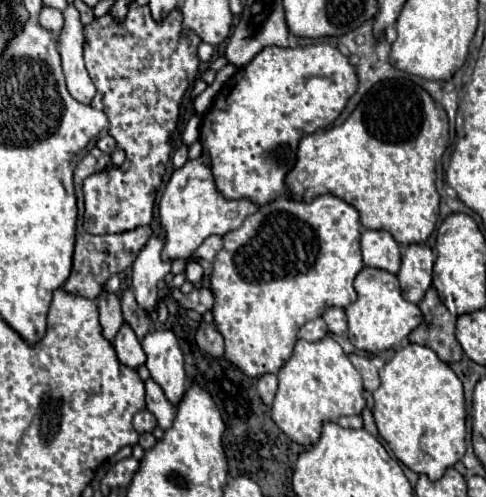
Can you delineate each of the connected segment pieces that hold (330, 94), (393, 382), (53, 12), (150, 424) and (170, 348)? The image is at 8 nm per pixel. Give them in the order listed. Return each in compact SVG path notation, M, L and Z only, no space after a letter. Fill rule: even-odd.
M312 43L304 47L264 47L246 67L222 87L214 99L214 107L202 117L200 139L204 151L212 159L212 173L216 187L226 199L248 197L258 205L266 205L286 193L284 177L296 163L298 139L318 129L330 127L346 107L348 99L356 93L358 75L348 55L342 55L328 43Z
M410 343L396 351L396 355L380 369L380 387L374 391L374 419L380 437L390 445L392 453L414 473L424 473L432 481L440 479L448 467L452 467L466 453L466 407L462 381L450 369L448 363L440 361L438 355L424 345Z
M44 7L42 13L40 13L40 25L48 31L54 31L54 33L60 33L62 25L64 25L64 19L62 19L62 13L58 9L52 9L52 7Z
M142 409L134 415L134 429L138 433L146 433L146 431L152 431L156 427L156 417L148 411L148 409Z
M170 329L150 331L142 339L142 347L148 357L146 367L150 377L164 389L166 397L178 405L186 391L184 357L178 345L178 337Z

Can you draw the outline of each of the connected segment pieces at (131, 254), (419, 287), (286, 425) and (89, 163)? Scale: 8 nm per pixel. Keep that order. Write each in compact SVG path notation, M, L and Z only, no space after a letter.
M78 219L74 265L72 265L72 273L70 273L68 281L64 283L64 289L68 293L78 293L82 297L96 299L98 293L102 291L104 283L108 281L108 277L116 275L116 273L124 273L134 263L134 259L138 257L138 253L142 251L144 243L148 243L150 237L152 237L150 225L142 225L142 227L136 227L132 231L124 231L124 233L116 233L116 235L96 237L96 235L86 233L84 227L82 227L82 219Z
M414 243L402 249L402 267L398 271L398 281L404 299L410 303L420 303L432 283L434 261L436 255L426 243Z
M330 335L314 343L298 339L292 357L278 371L278 381L280 383L278 383L278 393L272 405L272 419L292 441L304 447L312 447L318 441L324 421L336 421L342 415L360 415L362 409L366 407L366 401L362 397L362 391L364 391L362 375L354 369L354 365L350 363L342 347Z
M92 149L76 167L76 173L74 173L74 185L76 185L76 197L78 197L78 207L82 209L82 203L84 203L84 197L82 197L82 183L88 175L94 175L98 171L104 171L104 167L108 167L108 159L110 155L108 153L102 153L100 149Z

